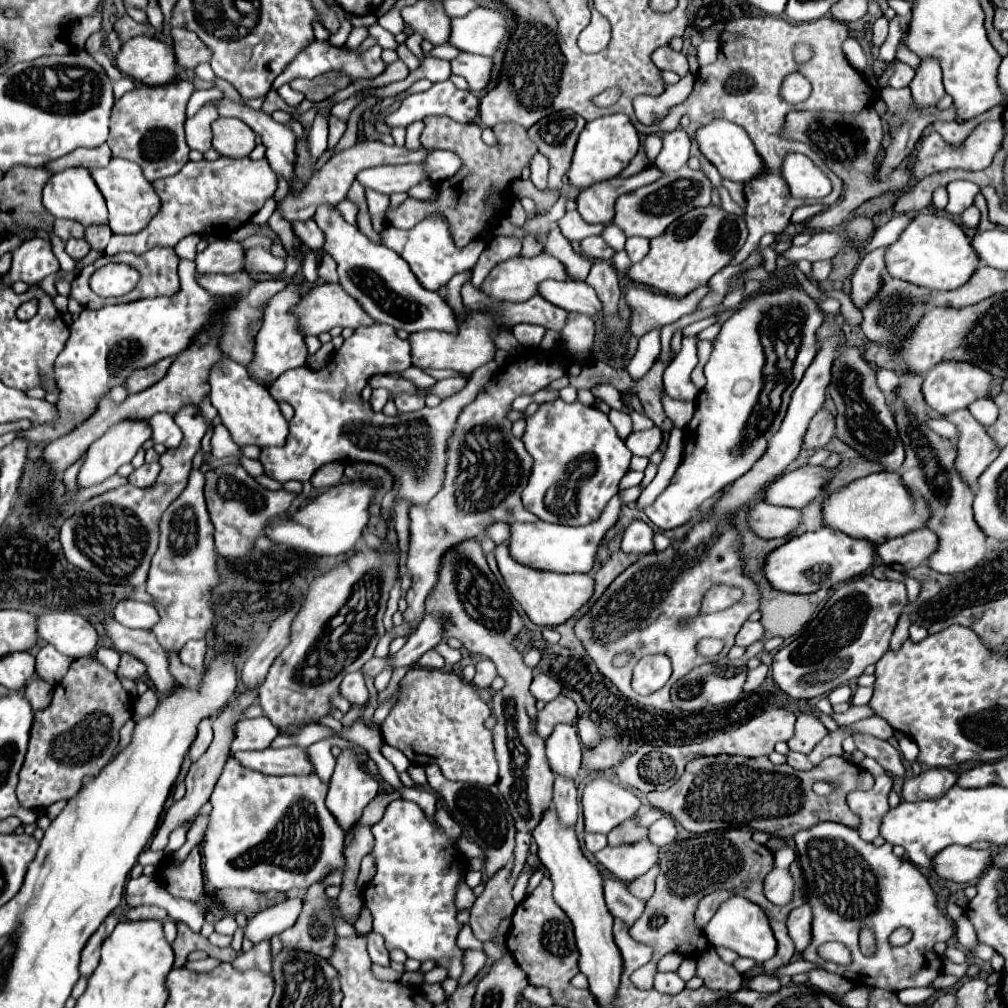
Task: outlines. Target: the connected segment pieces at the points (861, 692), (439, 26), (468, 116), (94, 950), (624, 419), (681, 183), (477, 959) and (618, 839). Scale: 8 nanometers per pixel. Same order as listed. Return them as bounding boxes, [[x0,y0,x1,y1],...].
[[851,687,873,705],[401,1,451,45],[385,81,479,127],[79,915,119,977],[609,409,633,439],[613,167,713,239],[458,950,486,985],[609,819,647,847]]

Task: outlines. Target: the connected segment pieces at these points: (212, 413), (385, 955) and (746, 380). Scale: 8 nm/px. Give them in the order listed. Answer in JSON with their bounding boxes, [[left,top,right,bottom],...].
[[199,397,217,429],[367,933,391,967],[645,285,825,531]]

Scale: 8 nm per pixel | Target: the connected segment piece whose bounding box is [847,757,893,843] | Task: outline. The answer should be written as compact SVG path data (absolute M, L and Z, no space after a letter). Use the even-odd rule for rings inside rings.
M865 757L865 761L861 761L861 767L873 773L875 785L871 791L851 791L847 795L847 805L851 807L853 813L859 813L861 817L861 825L857 827L859 837L871 843L879 835L881 817L889 811L887 797L893 787L893 779L887 775L887 771L879 763L875 763L875 759Z

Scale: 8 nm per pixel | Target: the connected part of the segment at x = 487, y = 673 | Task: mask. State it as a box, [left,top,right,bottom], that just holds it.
[473,659,497,689]

